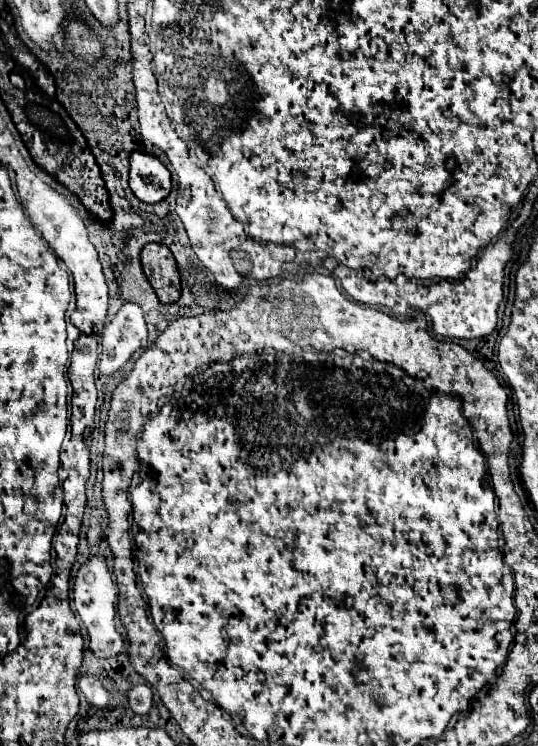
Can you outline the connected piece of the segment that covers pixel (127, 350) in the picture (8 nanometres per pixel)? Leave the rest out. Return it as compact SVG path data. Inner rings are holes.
M125 303L113 321L103 327L99 369L103 375L113 375L133 357L135 351L147 347L147 325L143 311L135 303Z

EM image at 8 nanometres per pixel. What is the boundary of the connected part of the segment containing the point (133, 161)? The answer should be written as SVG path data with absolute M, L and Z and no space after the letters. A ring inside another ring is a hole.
M133 151L129 159L129 187L137 199L159 203L171 191L169 169L147 151Z

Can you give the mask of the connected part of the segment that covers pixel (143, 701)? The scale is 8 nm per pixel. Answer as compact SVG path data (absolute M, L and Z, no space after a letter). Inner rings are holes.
M139 685L129 691L129 705L137 715L147 715L153 705L153 693L149 685Z

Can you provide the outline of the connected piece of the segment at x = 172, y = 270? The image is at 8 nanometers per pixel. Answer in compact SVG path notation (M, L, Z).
M147 243L141 249L141 265L147 281L161 303L175 303L181 297L179 271L173 253L159 243Z

